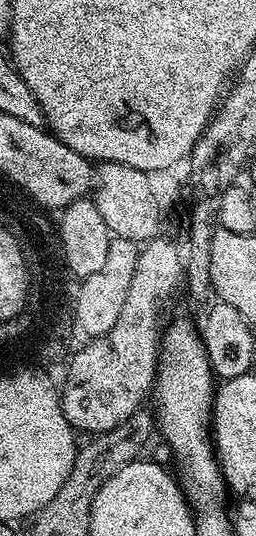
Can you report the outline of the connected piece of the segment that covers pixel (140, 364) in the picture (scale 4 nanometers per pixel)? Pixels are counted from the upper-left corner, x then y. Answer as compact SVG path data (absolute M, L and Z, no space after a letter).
M159 235L154 240L145 242L141 246L138 258L136 259L135 273L132 275L132 281L129 284L128 295L125 296L124 307L121 308L120 315L117 316L116 323L113 324L112 329L106 334L100 334L94 341L88 343L84 346L84 353L78 356L78 359L74 361L73 374L70 378L70 386L67 386L66 390L66 412L68 423L71 429L77 431L79 434L86 433L85 435L97 435L100 433L107 433L112 427L116 427L116 423L124 423L124 419L128 419L133 413L139 412L142 400L147 400L148 394L151 392L152 386L154 384L154 374L157 372L158 359L160 356L160 346L162 344L162 334L160 330L163 328L164 320L162 321L162 316L170 309L170 304L174 301L174 296L177 295L178 289L183 288L184 285L184 257L180 252L178 254L178 249L170 241L165 241L165 236Z

